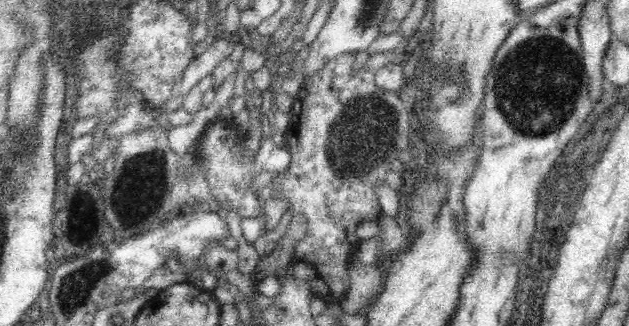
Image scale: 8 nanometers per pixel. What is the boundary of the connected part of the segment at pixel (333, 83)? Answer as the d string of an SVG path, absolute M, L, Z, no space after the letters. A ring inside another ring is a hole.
M343 53L338 54L332 61L329 61L326 65L322 66L322 69L316 70L312 75L305 77L302 87L299 90L299 94L294 98L294 101L290 108L290 120L288 127L285 131L285 144L287 145L290 155L291 162L286 168L285 172L276 173L275 176L270 180L271 184L275 187L273 198L286 198L288 200L290 210L292 212L299 212L307 218L307 232L305 237L297 242L294 247L294 252L291 262L287 265L286 270L290 274L294 274L295 278L300 278L309 283L311 290L315 292L315 297L320 297L327 302L338 302L345 292L349 290L349 258L354 252L359 240L357 238L358 227L362 224L363 220L371 218L371 216L379 217L381 214L381 205L375 197L375 190L373 186L377 182L383 182L387 171L391 168L391 163L397 160L397 154L401 150L405 150L407 146L411 146L413 142L413 134L411 128L411 118L409 118L409 112L407 106L403 104L403 100L396 92L389 92L377 87L375 84L375 71L362 67L356 75L353 75L353 68L351 67L354 58L350 57L351 54Z

